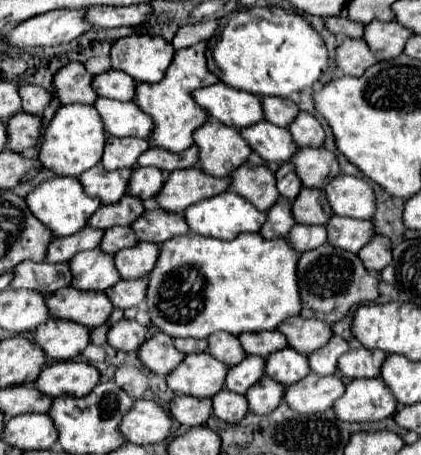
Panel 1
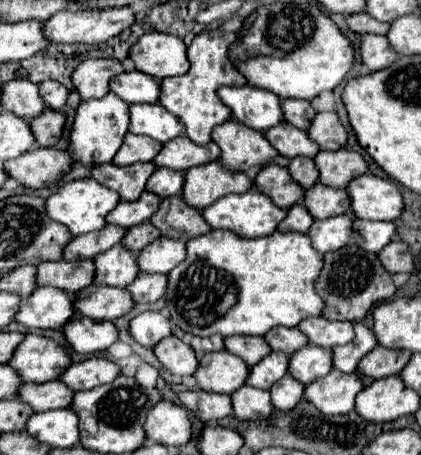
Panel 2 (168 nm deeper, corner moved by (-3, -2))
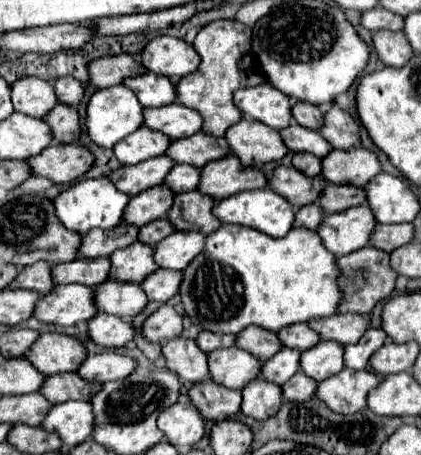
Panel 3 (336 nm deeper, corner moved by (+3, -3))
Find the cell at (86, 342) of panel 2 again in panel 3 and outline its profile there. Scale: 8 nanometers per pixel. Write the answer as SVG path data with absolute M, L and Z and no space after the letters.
M98 313L90 321L90 337L102 347L124 347L134 339L134 325L122 317Z

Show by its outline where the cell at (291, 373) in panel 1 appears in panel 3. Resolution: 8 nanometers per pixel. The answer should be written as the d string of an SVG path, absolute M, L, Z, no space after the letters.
M320 341L302 353L302 371L316 381L324 381L344 369L344 345L338 341Z

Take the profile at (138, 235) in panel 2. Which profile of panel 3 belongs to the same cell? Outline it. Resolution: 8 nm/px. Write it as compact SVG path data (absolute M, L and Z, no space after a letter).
M158 219L158 221L152 221L152 223L148 223L148 225L144 225L144 227L140 229L138 241L142 241L142 243L154 247L158 241L162 241L162 239L168 237L168 235L172 235L174 231L176 231L176 229L174 229L174 225L172 225L168 219Z

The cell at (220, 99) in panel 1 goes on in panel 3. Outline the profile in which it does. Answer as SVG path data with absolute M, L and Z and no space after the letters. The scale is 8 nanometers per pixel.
M270 83L238 89L234 93L234 103L246 117L262 121L278 131L292 123L292 99L276 87L270 87Z

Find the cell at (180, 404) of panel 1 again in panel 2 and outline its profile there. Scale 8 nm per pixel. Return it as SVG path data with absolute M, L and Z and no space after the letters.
M204 390L180 392L178 400L184 408L194 412L194 416L206 424L214 424L228 414L232 414L232 402L226 394L210 394Z

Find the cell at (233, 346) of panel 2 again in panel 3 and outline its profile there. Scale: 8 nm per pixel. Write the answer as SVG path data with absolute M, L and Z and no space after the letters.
M246 327L246 331L238 333L236 347L242 347L250 351L254 357L268 361L272 355L276 355L284 345L280 343L278 335L272 331L266 331L262 327Z

